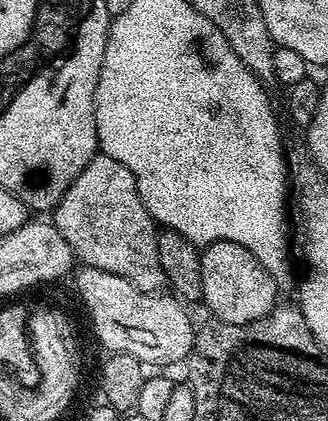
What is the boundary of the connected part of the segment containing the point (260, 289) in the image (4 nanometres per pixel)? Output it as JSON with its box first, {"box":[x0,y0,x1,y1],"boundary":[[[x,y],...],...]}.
{"box":[199,241,277,325],"boundary":[[[214,241],[211,245],[202,246],[199,255],[201,269],[202,304],[207,304],[210,316],[217,321],[230,325],[253,323],[270,313],[277,304],[275,280],[241,247],[241,243],[232,241]]]}

